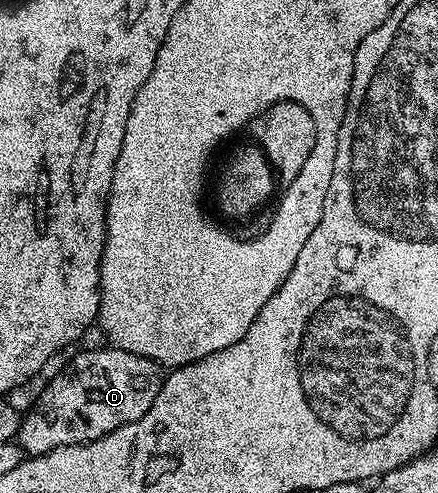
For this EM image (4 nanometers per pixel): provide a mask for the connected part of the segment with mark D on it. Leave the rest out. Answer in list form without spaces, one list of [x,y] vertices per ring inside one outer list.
[[[114,348],[107,350],[83,350],[71,358],[71,363],[60,374],[51,378],[51,383],[39,394],[39,399],[31,406],[28,414],[22,415],[19,423],[17,441],[23,448],[24,455],[34,456],[53,452],[62,446],[76,446],[79,442],[92,442],[104,438],[118,426],[126,422],[136,422],[149,412],[149,404],[159,395],[161,370],[145,356],[133,356],[133,352],[125,352]]]

